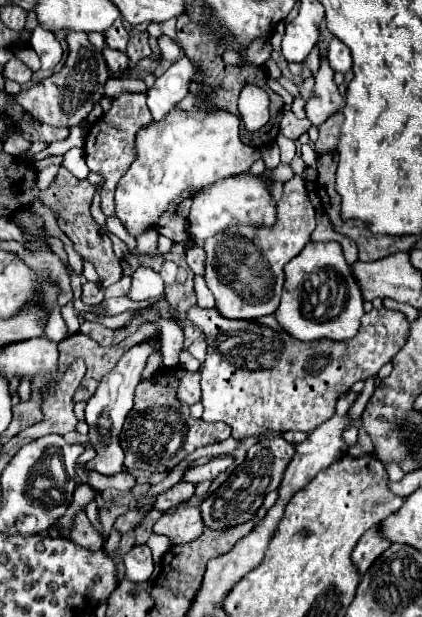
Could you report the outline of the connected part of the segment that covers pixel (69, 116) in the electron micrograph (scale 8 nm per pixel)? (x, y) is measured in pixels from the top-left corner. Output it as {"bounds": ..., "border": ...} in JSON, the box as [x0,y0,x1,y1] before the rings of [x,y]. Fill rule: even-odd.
{"bounds":[16,30,110,128],"border":[[[68,30],[66,42],[68,42],[68,60],[64,68],[58,74],[16,94],[16,100],[38,122],[70,128],[70,126],[76,126],[80,120],[84,120],[90,114],[94,102],[98,102],[104,96],[102,86],[108,80],[110,72],[108,72],[106,60],[102,58],[102,52],[92,46],[92,42],[88,40],[88,34]]]}

